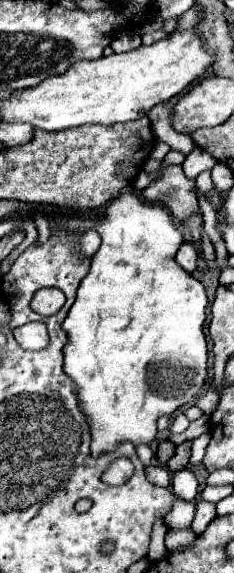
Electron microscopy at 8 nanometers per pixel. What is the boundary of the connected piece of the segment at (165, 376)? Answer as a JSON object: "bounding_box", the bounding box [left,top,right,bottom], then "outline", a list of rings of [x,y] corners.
{"bounding_box":[63,193,209,457],"outline":[[[125,193],[107,207],[103,221],[95,227],[95,231],[101,235],[103,243],[93,257],[89,275],[81,281],[81,285],[77,289],[77,297],[75,297],[75,303],[69,309],[67,319],[63,321],[63,329],[69,335],[69,345],[65,347],[63,371],[73,381],[73,387],[75,387],[77,399],[79,399],[79,407],[83,409],[83,415],[87,417],[87,423],[91,427],[91,455],[99,457],[107,451],[113,451],[119,443],[125,443],[125,441],[129,441],[133,445],[153,443],[155,437],[157,437],[157,419],[163,417],[163,415],[169,417],[181,405],[193,405],[195,399],[199,397],[199,393],[201,393],[201,389],[207,381],[207,359],[209,359],[209,355],[207,355],[207,341],[205,341],[205,335],[203,335],[207,295],[205,295],[203,285],[197,279],[193,279],[183,267],[179,267],[175,263],[175,253],[183,243],[183,235],[173,225],[169,209],[163,203],[145,203],[139,195]]]}

